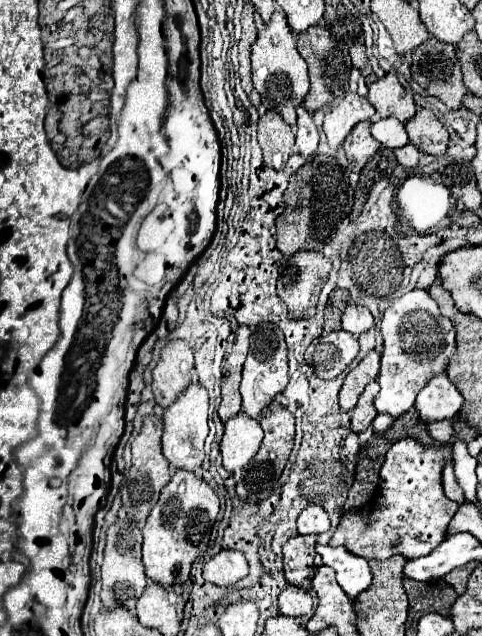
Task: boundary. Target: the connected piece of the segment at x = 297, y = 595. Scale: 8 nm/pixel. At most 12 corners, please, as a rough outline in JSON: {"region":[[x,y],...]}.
{"region":[[287,585],[279,593],[279,611],[303,617],[313,609],[307,589]]}

